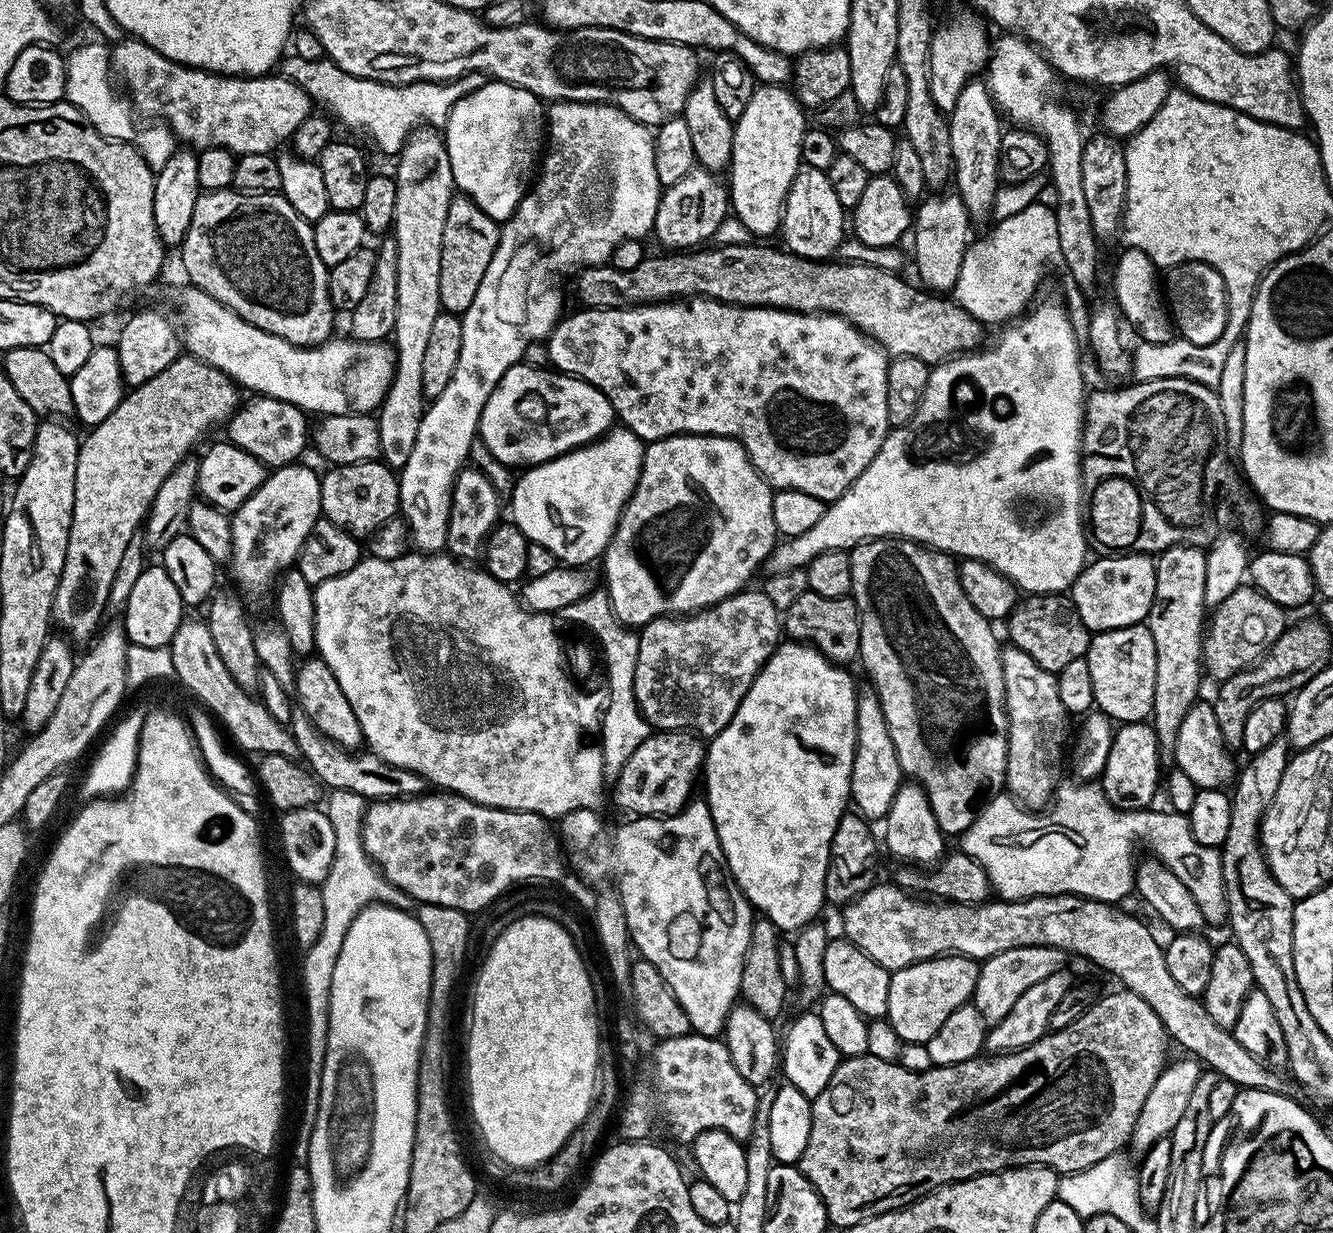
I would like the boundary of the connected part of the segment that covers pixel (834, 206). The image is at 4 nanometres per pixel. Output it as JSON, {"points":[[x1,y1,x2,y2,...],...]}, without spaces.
{"points":[[805,167,796,173,794,182,784,199,784,214,782,217,782,233,787,251,806,260,824,262,829,259,831,252,835,253,846,239,846,210,838,202,838,194,834,194,834,186,828,181,827,171,819,168]]}

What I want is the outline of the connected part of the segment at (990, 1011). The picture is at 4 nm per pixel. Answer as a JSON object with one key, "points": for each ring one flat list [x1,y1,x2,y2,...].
{"points":[[1022,946,1014,950,1006,950,1002,954,992,956,980,964,980,973,976,989,972,992,971,1003,975,1004,978,1014,982,1014,985,1025,991,1026,1002,1022,1010,1009,1034,982,1042,982,1052,972,1061,971,1065,967,1065,953,1050,946]]}

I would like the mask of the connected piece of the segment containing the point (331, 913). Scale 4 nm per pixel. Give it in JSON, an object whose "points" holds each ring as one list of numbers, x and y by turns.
{"points":[[335,789,326,796,326,811,330,818,330,826,334,826,334,856,330,862,330,870,326,874,323,884,319,885,322,894,322,910,326,913,322,917,322,934,318,934,318,942,314,942,303,953,304,955,304,999,303,1011,312,1008,312,1046,306,1050,306,1068,316,1068,316,1064,324,1064,324,1051,328,1045,328,1011,330,1010,330,982,334,982,334,964,338,962,338,954,342,950,342,942,346,938,346,930,358,918,363,908,383,902,389,908,408,910,413,907,414,901,401,888,395,888,384,877,384,873,373,864,372,859,364,849,364,809,366,800,357,793,348,789]]}

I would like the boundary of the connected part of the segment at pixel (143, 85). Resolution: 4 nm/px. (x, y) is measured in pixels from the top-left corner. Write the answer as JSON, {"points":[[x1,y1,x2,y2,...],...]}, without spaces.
{"points":[[133,39,132,43,132,96,130,100,137,109,145,108,148,112,157,112,161,116,161,121,166,122,167,127,171,128,177,141,183,142,185,145,191,146,196,150,203,150,206,148,226,148,233,154,247,154,249,152,267,152,273,151,272,147,275,146,279,140,286,141,293,135,293,132,299,127,305,119,310,115,310,97,303,88,297,86,293,81,285,78,280,74,268,74,263,78,237,78,235,76,222,76,214,72,205,72,203,68,190,68,182,64,176,63,174,60,166,59,162,53,153,50,150,45,144,43,143,40]]}

